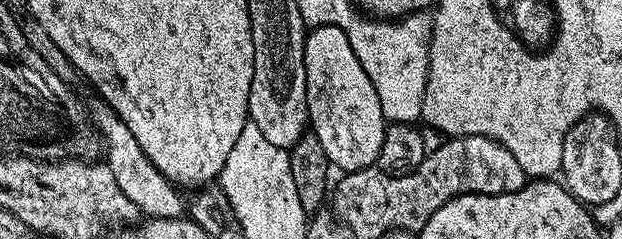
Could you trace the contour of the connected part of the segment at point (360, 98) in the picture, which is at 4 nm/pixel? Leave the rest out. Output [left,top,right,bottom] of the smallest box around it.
[304,26,386,173]

